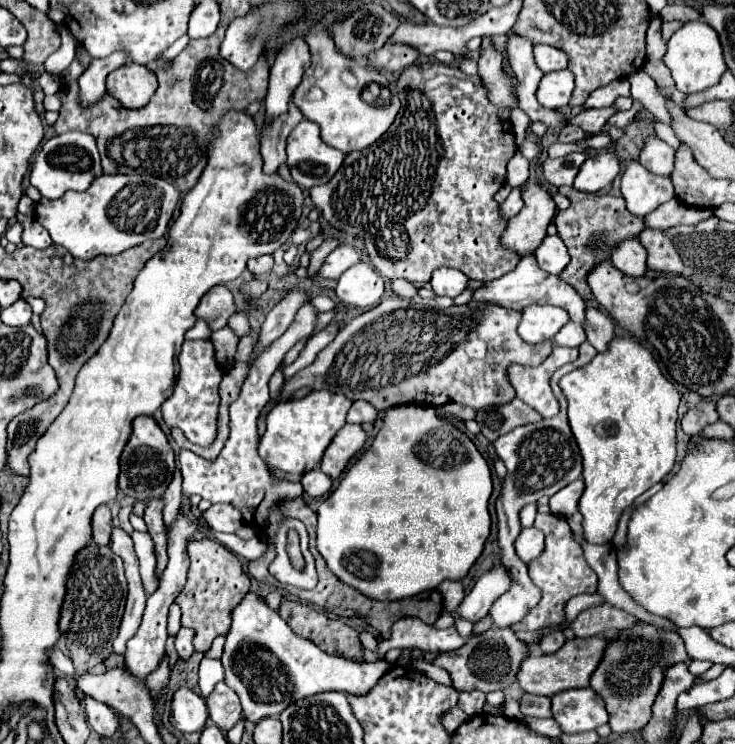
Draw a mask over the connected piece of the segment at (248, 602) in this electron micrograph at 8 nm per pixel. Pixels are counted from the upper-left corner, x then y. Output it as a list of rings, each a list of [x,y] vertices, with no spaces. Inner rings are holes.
[[[247,594],[241,606],[237,606],[237,612],[233,612],[233,624],[227,634],[221,662],[225,668],[225,684],[241,698],[243,716],[251,722],[277,716],[291,702],[325,690],[367,694],[391,668],[385,660],[359,664],[321,652],[311,640],[297,636],[279,614],[255,594]]]

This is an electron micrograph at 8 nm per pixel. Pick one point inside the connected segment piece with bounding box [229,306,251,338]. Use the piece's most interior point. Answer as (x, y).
(240, 322)

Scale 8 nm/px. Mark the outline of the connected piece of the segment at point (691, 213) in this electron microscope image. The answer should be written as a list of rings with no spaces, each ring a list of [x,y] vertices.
[[[677,198],[669,200],[661,208],[657,208],[653,214],[645,218],[645,226],[653,230],[665,230],[675,224],[691,224],[703,218],[709,218],[713,212],[711,210],[699,210],[699,208],[689,208],[683,202],[677,202]]]

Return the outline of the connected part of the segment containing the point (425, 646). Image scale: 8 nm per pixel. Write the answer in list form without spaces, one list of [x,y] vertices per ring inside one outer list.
[[[407,616],[407,618],[399,618],[393,624],[393,632],[389,640],[379,640],[375,654],[377,658],[383,658],[389,648],[411,648],[411,650],[417,648],[419,652],[439,654],[439,652],[457,650],[461,644],[465,644],[465,640],[457,634],[455,628],[439,630],[435,626],[421,622],[419,618]]]

